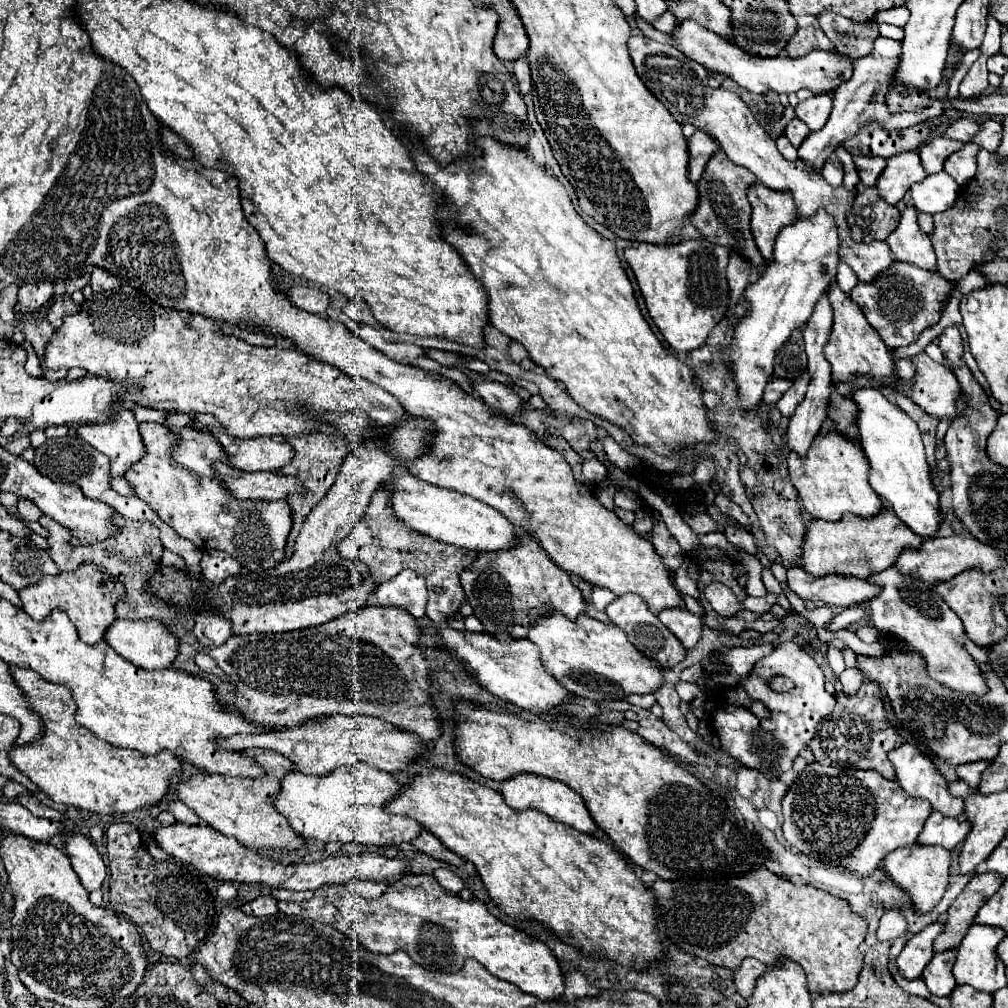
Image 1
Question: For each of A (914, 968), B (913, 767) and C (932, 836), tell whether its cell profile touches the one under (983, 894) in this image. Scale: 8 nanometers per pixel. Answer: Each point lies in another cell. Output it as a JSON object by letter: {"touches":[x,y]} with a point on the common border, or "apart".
{"A":{"touches":[937,935]},"B":"apart","C":"apart"}

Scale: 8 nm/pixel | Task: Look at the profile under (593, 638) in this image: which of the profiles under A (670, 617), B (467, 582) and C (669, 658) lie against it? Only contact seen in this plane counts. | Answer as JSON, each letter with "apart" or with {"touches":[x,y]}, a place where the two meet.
{"A":"apart","B":{"touches":[551,613]},"C":{"touches":[636,647]}}

